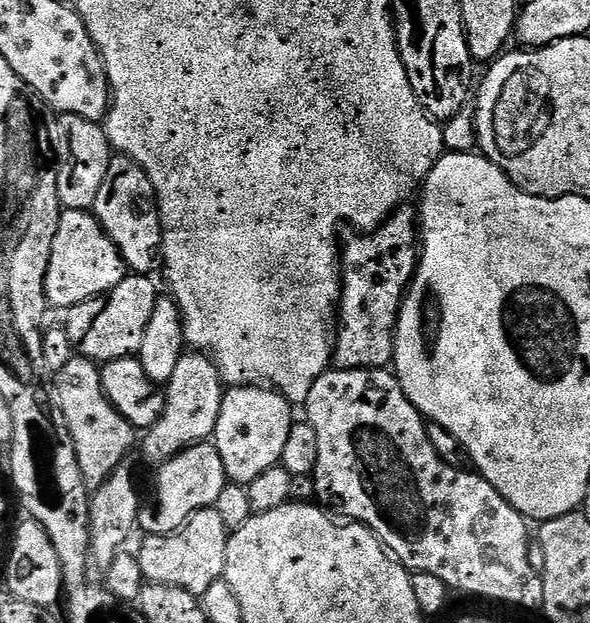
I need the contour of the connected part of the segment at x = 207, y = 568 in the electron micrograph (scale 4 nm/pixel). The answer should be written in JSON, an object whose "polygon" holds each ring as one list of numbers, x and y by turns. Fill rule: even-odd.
{"polygon":[[215,506,204,508,191,514,186,524,170,536,146,535,135,555,148,583,182,588,199,598,211,582,224,577,230,531]]}

